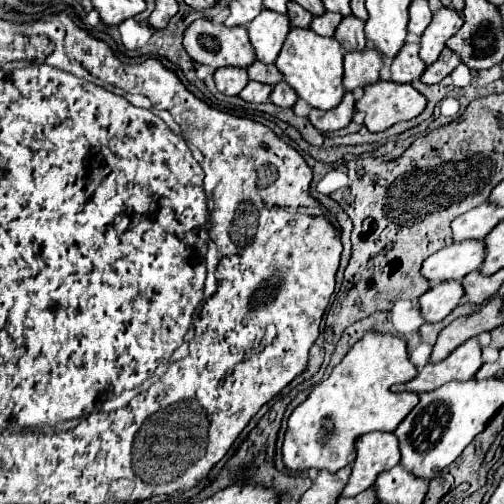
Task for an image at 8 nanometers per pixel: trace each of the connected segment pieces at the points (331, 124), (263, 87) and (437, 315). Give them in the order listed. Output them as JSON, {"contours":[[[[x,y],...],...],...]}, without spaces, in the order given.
{"contours":[[[[347,92],[339,106],[331,110],[313,110],[309,114],[309,120],[319,132],[335,132],[345,128],[353,120],[353,116],[355,116],[355,94]]],[[[249,82],[241,92],[239,92],[239,98],[247,100],[247,102],[265,102],[271,94],[271,86],[269,84],[263,84],[263,82]]],[[[449,280],[449,282],[441,282],[433,286],[429,292],[425,292],[419,298],[419,306],[421,306],[421,314],[425,322],[443,320],[457,306],[461,296],[463,296],[461,282]]]]}

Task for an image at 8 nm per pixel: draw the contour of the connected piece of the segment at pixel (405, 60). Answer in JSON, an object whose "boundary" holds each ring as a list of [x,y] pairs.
{"boundary":[[[403,44],[399,54],[391,62],[393,82],[413,82],[425,70],[425,62],[419,58],[419,44]]]}

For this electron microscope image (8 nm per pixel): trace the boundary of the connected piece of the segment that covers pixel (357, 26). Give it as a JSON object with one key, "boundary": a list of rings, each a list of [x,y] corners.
{"boundary":[[[347,16],[341,20],[341,24],[337,26],[335,32],[335,40],[339,40],[339,44],[343,46],[345,52],[349,50],[363,50],[367,40],[365,40],[365,22],[357,16]]]}

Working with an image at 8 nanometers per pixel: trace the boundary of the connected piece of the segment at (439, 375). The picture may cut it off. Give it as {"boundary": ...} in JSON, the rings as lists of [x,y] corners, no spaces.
{"boundary":[[[469,338],[455,348],[443,362],[427,364],[409,384],[395,384],[393,392],[431,392],[451,380],[471,380],[481,368],[481,346],[477,338]]]}

